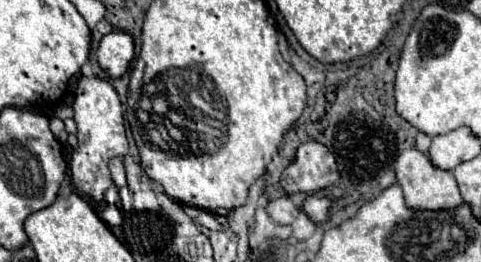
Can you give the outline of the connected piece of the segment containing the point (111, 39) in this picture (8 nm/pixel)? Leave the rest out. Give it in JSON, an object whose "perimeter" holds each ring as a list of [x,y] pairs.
{"perimeter":[[[113,30],[111,34],[103,36],[97,50],[99,66],[111,78],[121,78],[129,70],[133,56],[135,56],[133,38],[121,30]]]}

